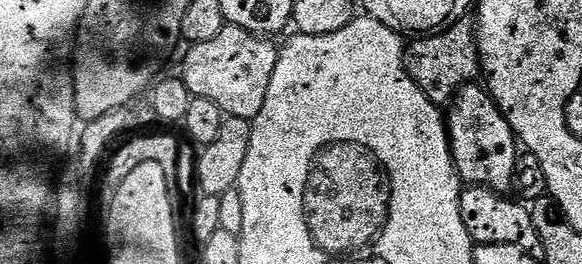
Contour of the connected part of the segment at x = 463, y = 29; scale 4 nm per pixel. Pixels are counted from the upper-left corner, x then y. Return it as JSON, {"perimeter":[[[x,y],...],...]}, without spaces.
{"perimeter":[[[459,22],[409,41],[404,52],[404,67],[409,76],[416,81],[423,94],[437,104],[451,103],[464,86],[477,81],[482,70],[477,27],[472,27],[468,22]]]}

